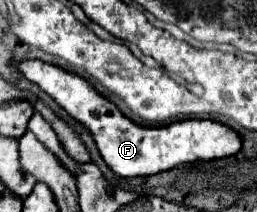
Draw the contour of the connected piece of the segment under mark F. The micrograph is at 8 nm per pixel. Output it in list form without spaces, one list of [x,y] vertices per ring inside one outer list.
[[[20,61],[16,69],[34,85],[38,85],[44,93],[48,93],[70,117],[74,117],[82,127],[86,127],[98,147],[104,163],[124,179],[130,177],[150,177],[156,173],[170,171],[184,163],[196,161],[212,161],[238,153],[240,137],[222,123],[208,119],[186,119],[176,121],[166,127],[140,127],[132,123],[128,117],[120,113],[120,109],[100,97],[90,83],[80,79],[78,75],[66,73],[60,67],[48,65],[44,61]]]

